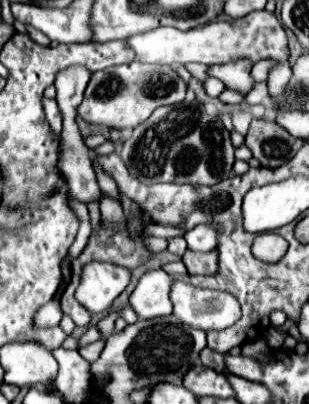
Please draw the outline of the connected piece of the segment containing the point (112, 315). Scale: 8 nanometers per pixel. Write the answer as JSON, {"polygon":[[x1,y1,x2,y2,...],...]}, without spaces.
{"polygon":[[116,309,116,311,110,311,104,319,98,321,98,327,100,327,100,333,102,333,102,339,110,337,114,333,114,321,120,317,122,309]]}

